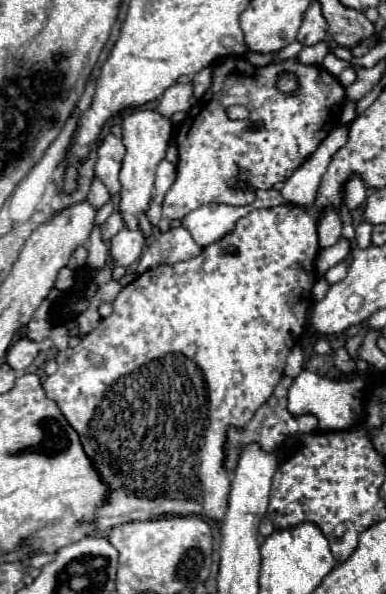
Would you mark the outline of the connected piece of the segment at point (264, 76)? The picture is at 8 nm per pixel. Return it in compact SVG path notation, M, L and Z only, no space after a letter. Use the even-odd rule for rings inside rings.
M225 56L225 58L219 58L217 62L215 62L215 70L213 70L213 78L211 78L211 86L209 86L209 90L205 92L205 96L189 110L189 114L187 114L187 118L183 120L183 124L177 128L177 150L179 150L179 162L177 162L177 180L173 182L173 186L169 188L169 192L167 192L167 196L165 196L165 200L163 200L163 218L161 218L161 222L159 222L159 228L161 228L161 232L165 232L169 226L171 226L171 222L173 220L181 220L187 212L191 212L191 210L195 210L195 208L199 208L199 206L203 206L203 204L211 204L211 202L219 202L219 204L231 204L231 206L243 206L243 204L251 204L253 200L255 200L255 192L257 190L269 190L275 182L285 182L299 166L303 166L305 164L305 160L319 148L319 144L327 138L327 134L339 124L339 118L341 118L341 108L343 108L343 104L345 104L345 88L339 84L339 80L333 76L333 74L329 74L323 66L319 66L319 64L301 64L297 58L289 58L289 60L283 60L283 62L277 62L277 64L267 64L267 66L261 66L261 68L257 68L257 66L253 66L251 62L247 62L245 58L241 58L241 56ZM281 72L295 72L297 74L297 78L299 78L299 90L297 90L297 94L295 96L287 96L287 94L281 94L277 88L275 88L275 82L277 82L277 76L281 74ZM235 104L241 104L241 106L245 106L247 110L249 110L249 118L247 120L231 120L229 116L227 116L227 108L229 106L235 106ZM237 182L245 182L245 186L247 186L247 190L239 190L239 188L235 188L235 184Z

